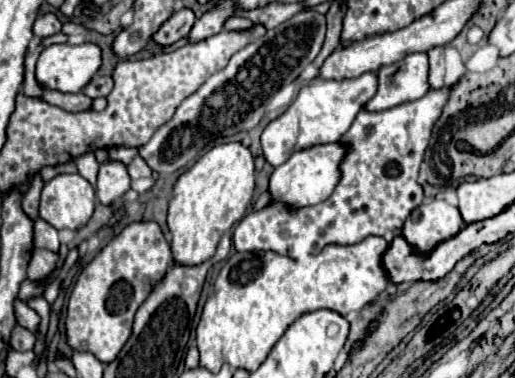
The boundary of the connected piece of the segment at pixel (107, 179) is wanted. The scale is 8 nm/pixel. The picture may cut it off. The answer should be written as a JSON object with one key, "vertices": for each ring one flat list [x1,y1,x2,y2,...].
{"vertices":[[105,162,99,166,97,176,97,200,105,206,111,206,129,190,129,174,121,162]]}

